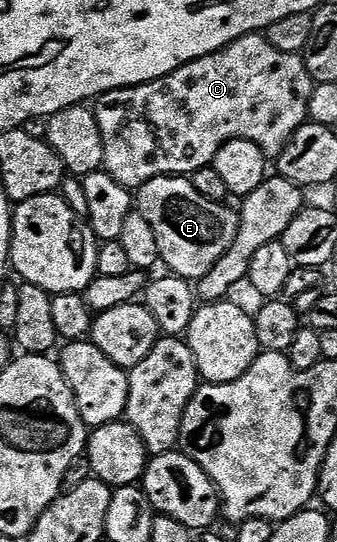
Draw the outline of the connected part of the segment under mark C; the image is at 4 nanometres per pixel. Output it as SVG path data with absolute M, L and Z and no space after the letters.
M262 33L246 34L244 38L239 38L228 44L225 49L213 52L209 56L201 56L192 62L187 62L184 66L177 68L173 73L167 74L163 78L158 78L152 82L143 82L139 86L126 86L123 90L110 90L107 94L99 95L93 109L97 124L101 128L101 140L105 144L103 165L107 173L113 176L113 180L117 180L128 188L138 188L154 178L193 175L195 171L212 165L220 148L225 143L232 142L235 138L244 138L253 144L257 144L263 149L263 153L267 155L268 159L278 159L279 153L289 144L291 137L308 121L307 109L309 108L312 89L313 79L300 55L281 52L277 48L273 48L273 44L269 44Z

